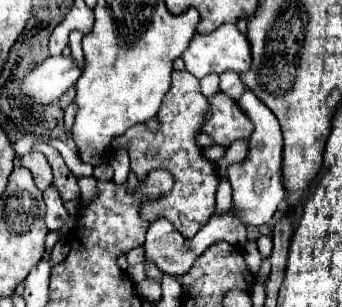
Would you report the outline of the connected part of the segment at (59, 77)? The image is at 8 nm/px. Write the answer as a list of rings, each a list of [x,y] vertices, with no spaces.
[[[49,56],[21,78],[21,96],[31,104],[51,104],[79,80],[81,68],[71,56]]]

